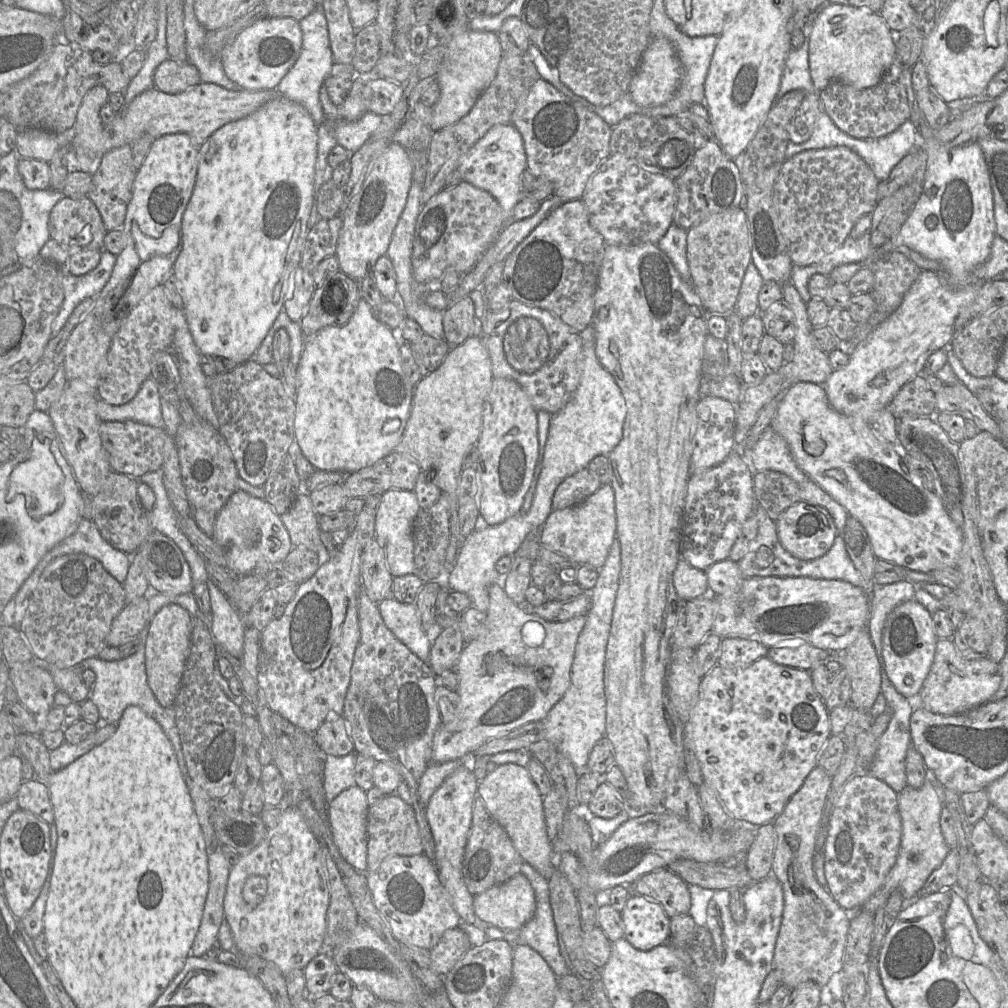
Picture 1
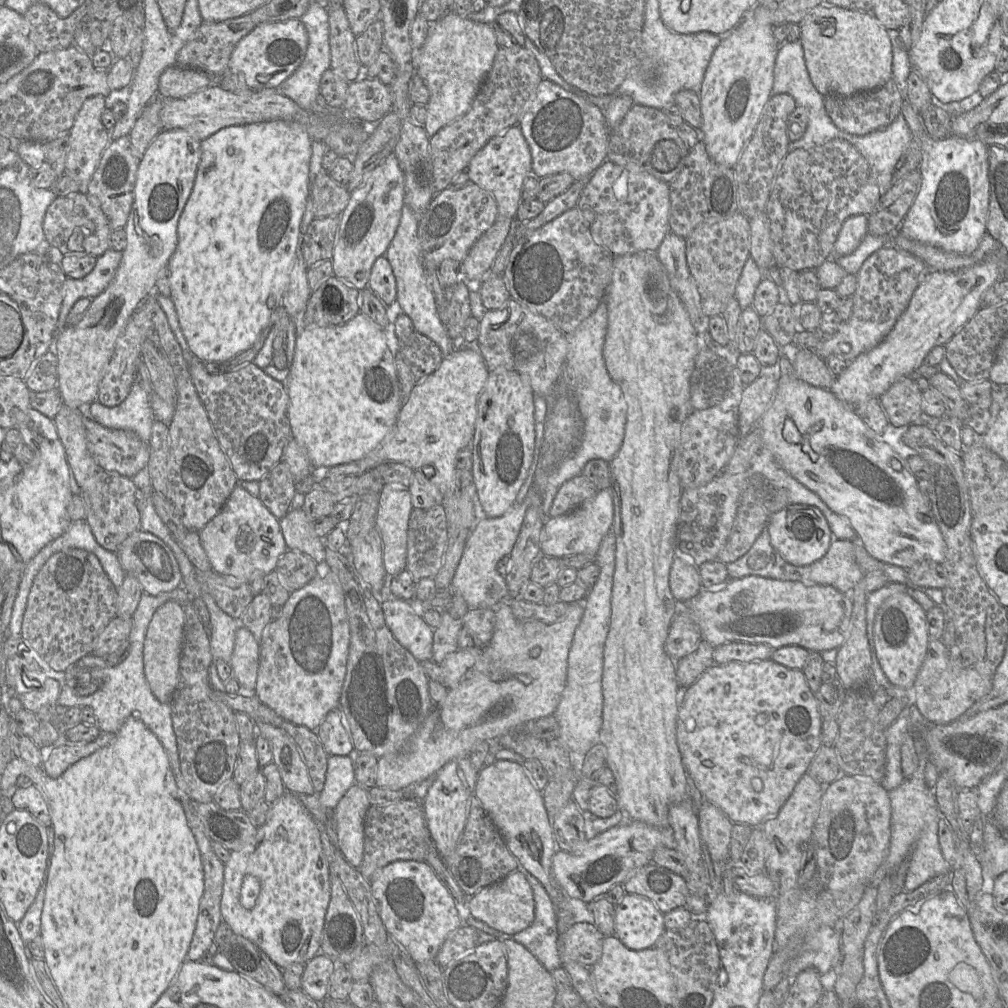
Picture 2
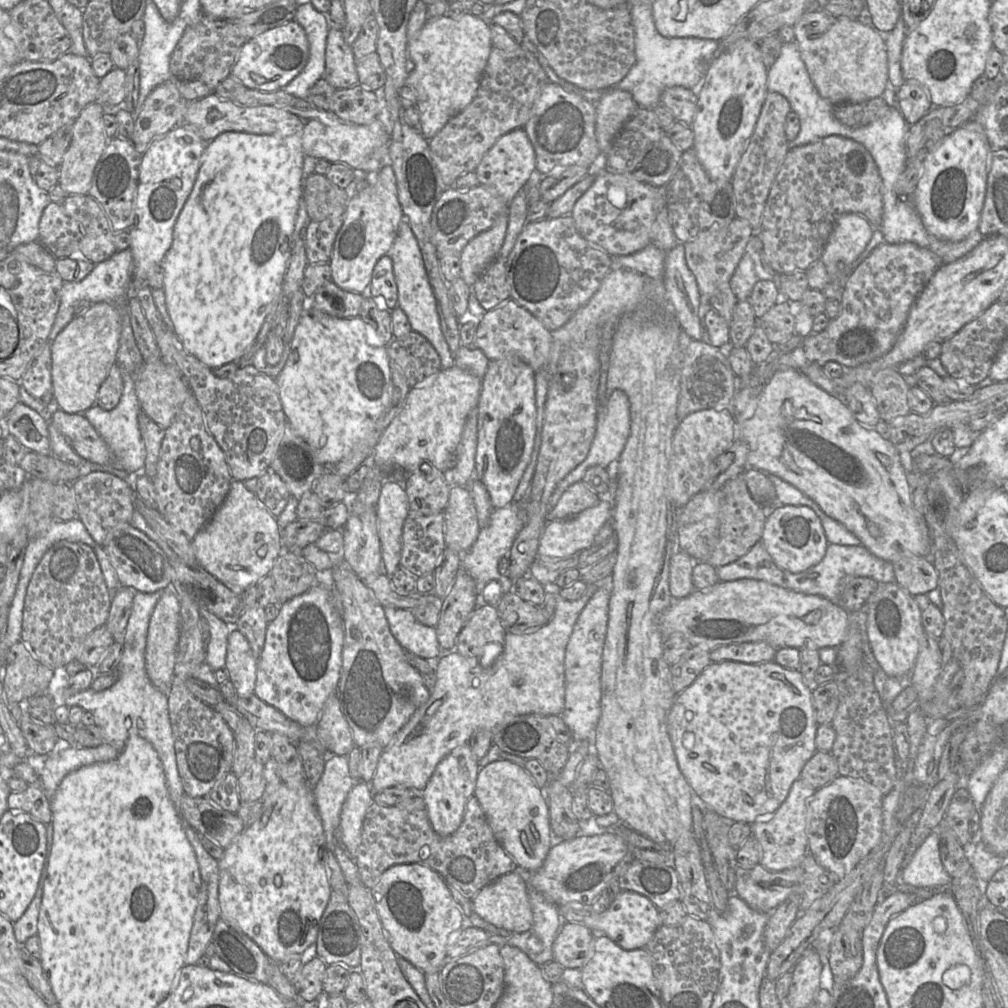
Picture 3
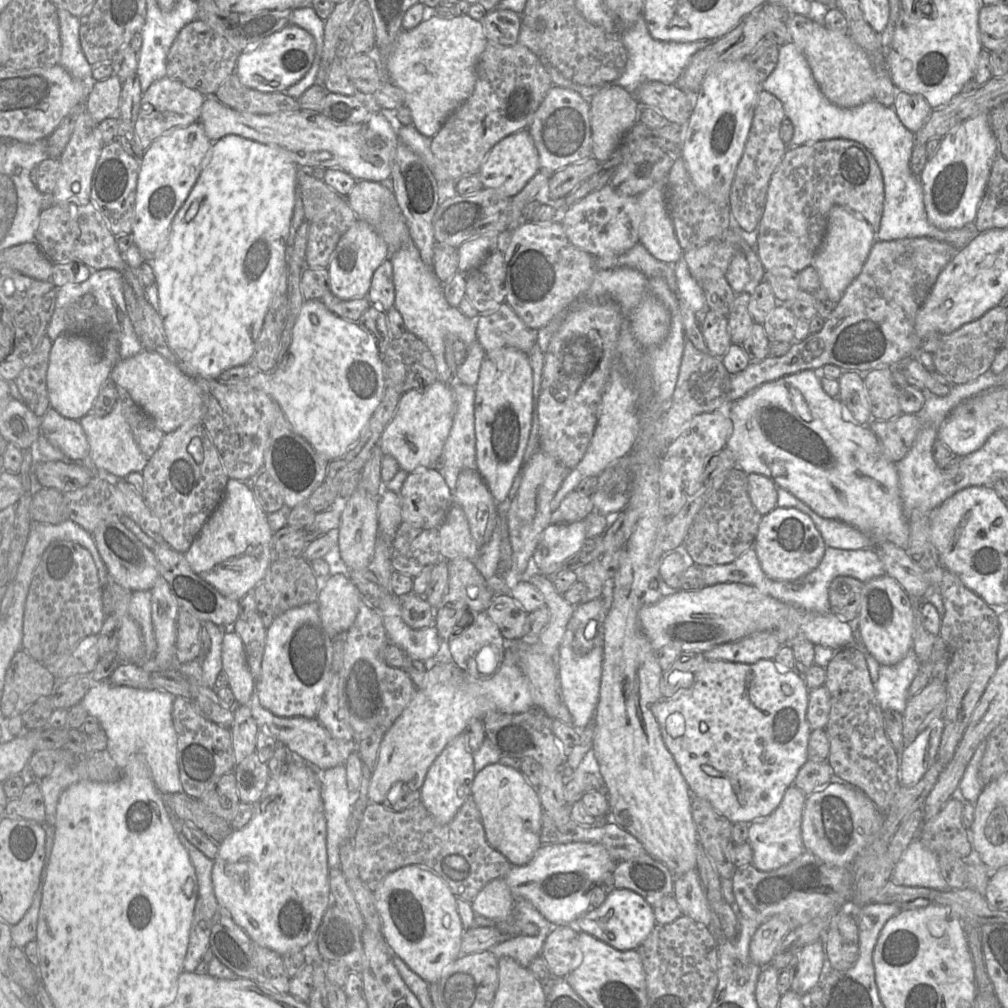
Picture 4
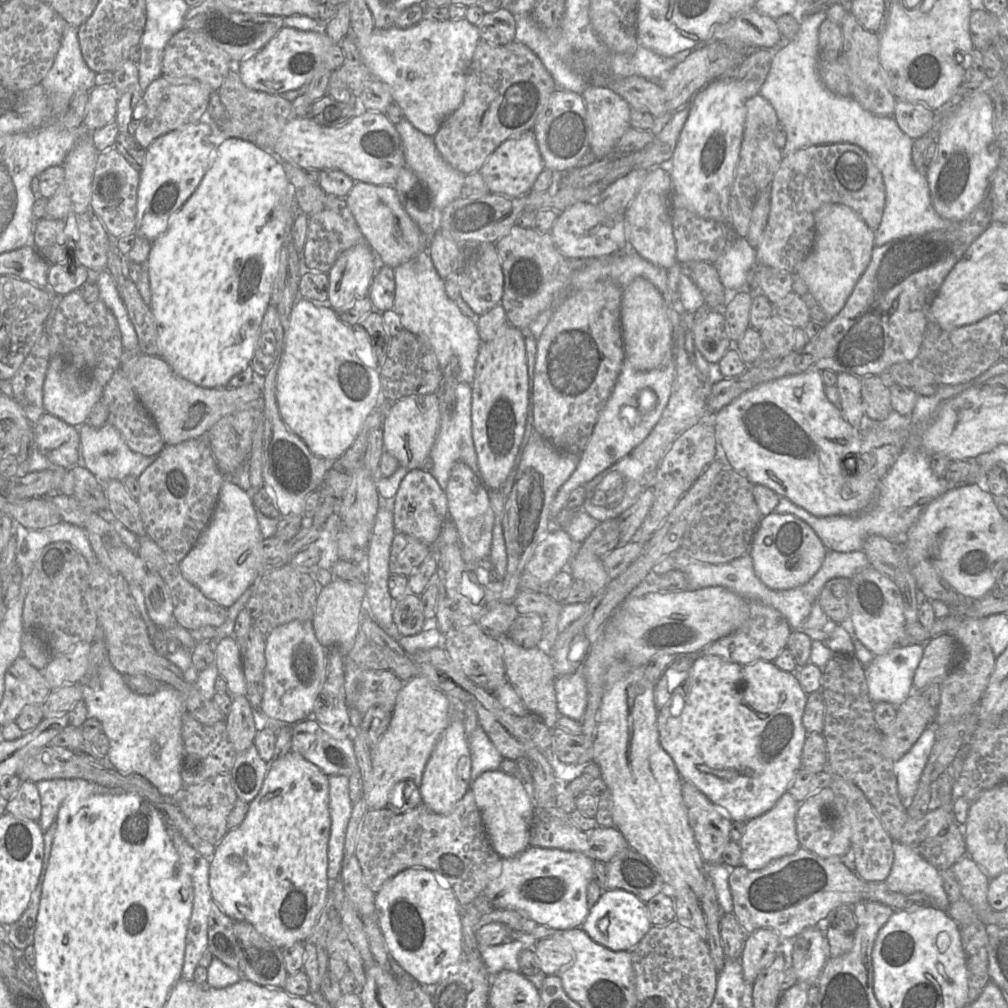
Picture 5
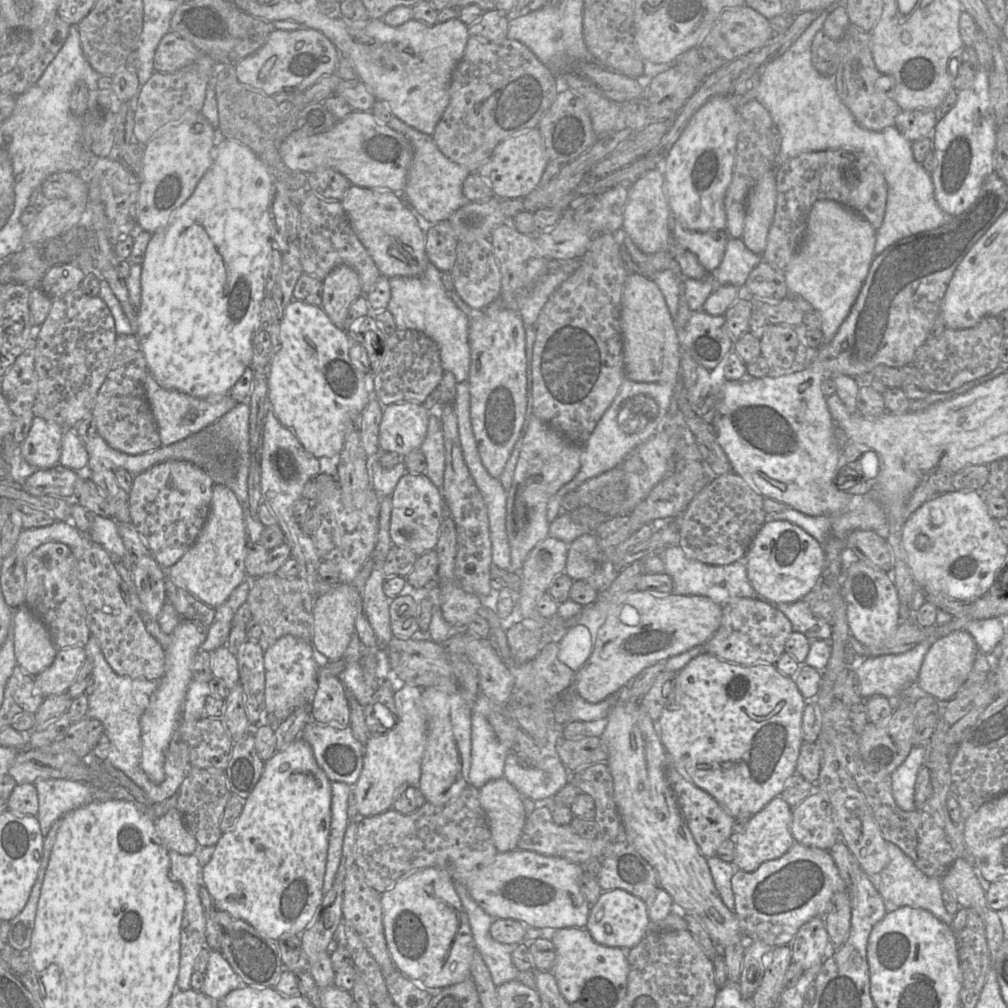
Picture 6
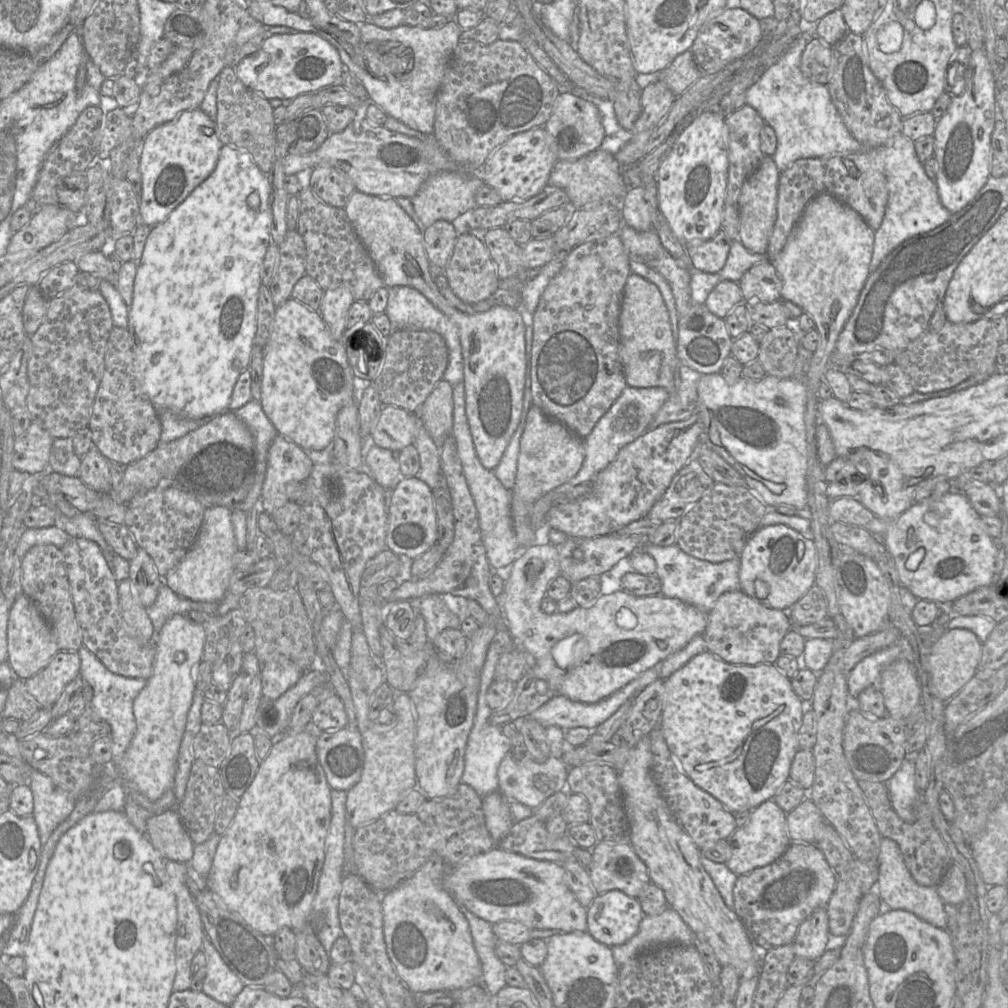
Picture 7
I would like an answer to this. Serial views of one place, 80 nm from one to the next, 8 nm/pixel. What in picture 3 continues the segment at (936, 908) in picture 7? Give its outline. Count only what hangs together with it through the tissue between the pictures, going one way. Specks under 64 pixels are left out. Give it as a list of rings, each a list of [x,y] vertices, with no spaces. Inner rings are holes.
[[[938,830],[930,833],[917,848],[909,863],[902,868],[899,874],[899,882],[907,887],[918,889],[948,889],[951,877],[944,869],[939,852],[940,837]]]

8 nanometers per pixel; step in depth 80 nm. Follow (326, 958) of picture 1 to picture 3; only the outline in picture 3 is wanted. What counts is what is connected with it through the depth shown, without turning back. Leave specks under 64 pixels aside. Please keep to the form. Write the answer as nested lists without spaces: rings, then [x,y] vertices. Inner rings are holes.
[[[318,956],[303,964],[293,985],[305,1001],[316,1002],[323,994],[323,977],[327,964]]]

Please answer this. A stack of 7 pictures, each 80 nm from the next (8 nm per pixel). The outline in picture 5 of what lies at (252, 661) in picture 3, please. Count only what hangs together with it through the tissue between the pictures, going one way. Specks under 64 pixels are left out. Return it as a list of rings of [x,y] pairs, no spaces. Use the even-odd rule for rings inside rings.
[[[230,636],[219,641],[215,651],[215,663],[220,675],[227,681],[232,696],[246,696],[247,685],[243,672],[238,641]]]

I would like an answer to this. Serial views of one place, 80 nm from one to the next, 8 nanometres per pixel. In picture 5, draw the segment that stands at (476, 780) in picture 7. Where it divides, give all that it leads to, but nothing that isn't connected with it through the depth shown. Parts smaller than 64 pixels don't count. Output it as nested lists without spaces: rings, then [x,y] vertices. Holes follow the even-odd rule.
[[[479,725],[469,737],[471,755],[471,781],[482,773],[500,768],[504,759],[495,748],[484,729]]]

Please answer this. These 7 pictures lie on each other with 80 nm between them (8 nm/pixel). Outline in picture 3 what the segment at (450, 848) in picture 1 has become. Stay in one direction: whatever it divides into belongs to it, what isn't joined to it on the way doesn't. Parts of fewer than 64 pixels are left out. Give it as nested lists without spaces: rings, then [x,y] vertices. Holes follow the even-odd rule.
[[[468,743],[454,748],[436,766],[420,794],[424,799],[430,824],[438,835],[449,836],[460,826],[466,803],[474,795],[479,769],[478,761],[473,756]]]

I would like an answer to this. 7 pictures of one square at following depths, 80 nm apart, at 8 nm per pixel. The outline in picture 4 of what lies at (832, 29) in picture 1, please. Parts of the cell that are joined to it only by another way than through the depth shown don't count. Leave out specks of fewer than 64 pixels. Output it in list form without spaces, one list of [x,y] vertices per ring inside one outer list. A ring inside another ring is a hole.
[[[796,13],[789,14],[785,25],[792,42],[806,58],[817,86],[830,102],[850,108],[874,100],[874,69],[866,52],[847,33],[830,30],[822,23]]]

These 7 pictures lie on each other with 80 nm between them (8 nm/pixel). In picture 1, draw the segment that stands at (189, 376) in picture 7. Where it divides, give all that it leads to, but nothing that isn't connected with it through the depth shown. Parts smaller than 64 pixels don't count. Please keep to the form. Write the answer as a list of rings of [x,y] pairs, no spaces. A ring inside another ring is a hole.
[[[278,94],[250,116],[225,125],[213,133],[200,147],[197,181],[182,220],[182,250],[173,267],[172,275],[183,300],[183,312],[190,333],[199,352],[229,359],[238,365],[253,359],[254,354],[272,326],[290,290],[294,269],[300,265],[308,233],[308,219],[312,207],[315,164],[317,159],[318,126],[300,104]]]

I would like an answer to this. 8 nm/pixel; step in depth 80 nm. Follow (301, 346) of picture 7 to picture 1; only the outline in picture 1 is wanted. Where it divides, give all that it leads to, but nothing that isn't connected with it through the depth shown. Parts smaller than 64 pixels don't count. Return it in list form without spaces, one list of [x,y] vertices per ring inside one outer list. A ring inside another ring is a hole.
[[[363,298],[359,299],[355,312],[345,325],[327,326],[318,331],[313,337],[305,340],[304,351],[298,367],[299,380],[295,399],[294,430],[295,441],[299,445],[303,455],[316,470],[339,471],[348,475],[374,464],[394,451],[403,436],[409,419],[416,386],[412,384],[402,369],[399,348],[392,330],[376,318],[374,311]]]

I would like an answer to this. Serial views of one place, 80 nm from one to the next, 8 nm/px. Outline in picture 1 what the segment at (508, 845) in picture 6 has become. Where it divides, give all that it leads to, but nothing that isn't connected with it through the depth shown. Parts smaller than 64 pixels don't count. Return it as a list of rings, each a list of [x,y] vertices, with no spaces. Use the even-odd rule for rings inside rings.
[[[514,763],[498,765],[479,782],[477,796],[481,798],[490,815],[504,828],[524,862],[531,864],[549,880],[556,868],[557,855],[547,837],[543,796],[526,766]]]

